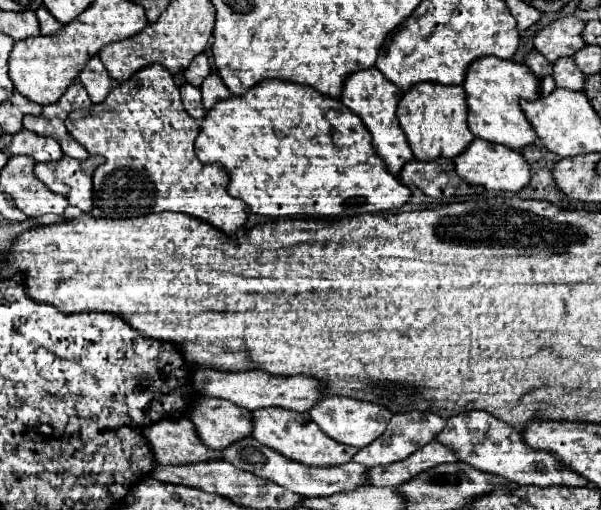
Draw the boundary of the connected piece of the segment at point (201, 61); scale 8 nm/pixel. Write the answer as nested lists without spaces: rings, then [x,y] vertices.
[[[201,53],[193,59],[193,63],[189,65],[189,69],[183,73],[187,83],[195,85],[195,87],[201,87],[201,83],[205,81],[205,77],[211,73],[211,67],[209,67],[209,59]]]

